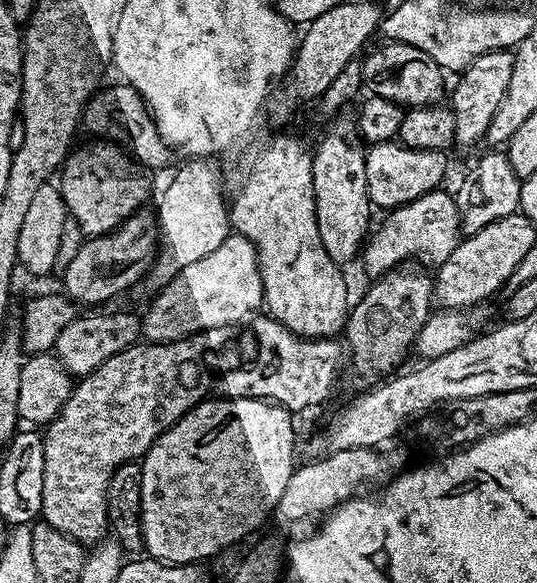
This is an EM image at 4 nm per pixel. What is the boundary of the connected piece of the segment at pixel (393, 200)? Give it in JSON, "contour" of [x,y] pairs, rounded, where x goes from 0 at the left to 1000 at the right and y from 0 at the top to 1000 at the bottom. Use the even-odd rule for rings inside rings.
{"contour":[[[745,242],[696,245],[682,257],[683,331],[696,357],[749,355],[795,331],[816,326],[836,293],[838,268],[825,259],[790,259],[754,252]]]}

